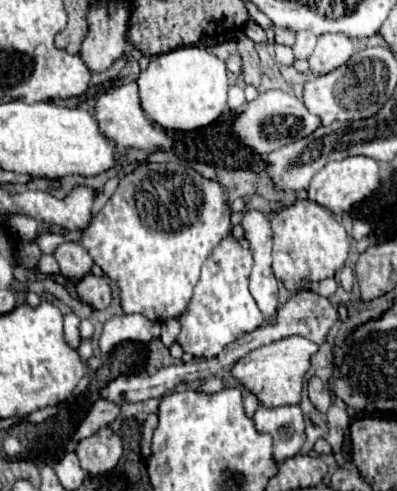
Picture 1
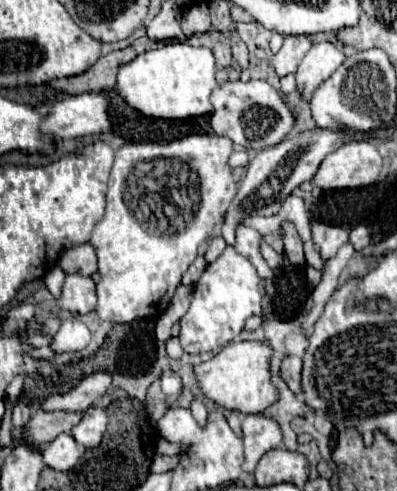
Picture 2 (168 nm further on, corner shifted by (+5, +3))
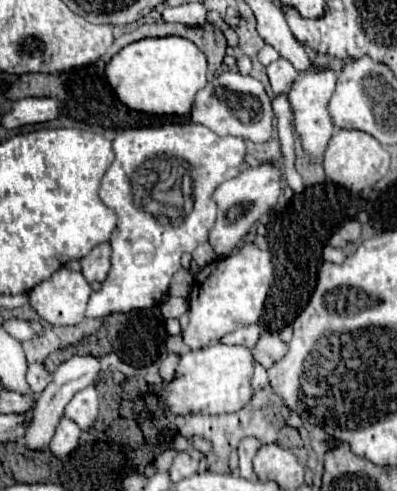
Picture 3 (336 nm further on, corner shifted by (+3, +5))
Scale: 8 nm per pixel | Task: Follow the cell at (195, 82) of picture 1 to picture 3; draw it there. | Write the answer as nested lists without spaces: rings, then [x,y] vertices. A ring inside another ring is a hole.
[[[180,36],[142,38],[124,46],[104,68],[114,94],[130,110],[146,114],[188,114],[196,92],[206,86],[206,56],[194,42]]]

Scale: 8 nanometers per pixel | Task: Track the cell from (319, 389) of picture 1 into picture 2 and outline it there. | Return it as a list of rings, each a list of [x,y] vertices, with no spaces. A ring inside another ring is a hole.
[[[288,356],[284,362],[282,362],[282,378],[286,380],[288,388],[294,392],[294,394],[300,394],[302,388],[300,388],[300,372],[302,372],[302,358],[298,356]]]

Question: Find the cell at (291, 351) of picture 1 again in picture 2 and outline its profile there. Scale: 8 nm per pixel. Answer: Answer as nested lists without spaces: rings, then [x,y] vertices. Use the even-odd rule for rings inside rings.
[[[236,342],[222,348],[214,358],[198,366],[198,384],[202,394],[214,400],[216,406],[238,410],[242,414],[264,412],[278,400],[276,386],[270,378],[272,346],[266,342]]]

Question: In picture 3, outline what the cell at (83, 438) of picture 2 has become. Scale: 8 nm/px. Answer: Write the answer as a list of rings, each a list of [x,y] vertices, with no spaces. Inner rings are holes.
[[[88,386],[86,390],[80,390],[74,394],[74,398],[68,402],[64,414],[74,420],[82,430],[90,428],[94,420],[98,418],[98,396],[94,386]]]

